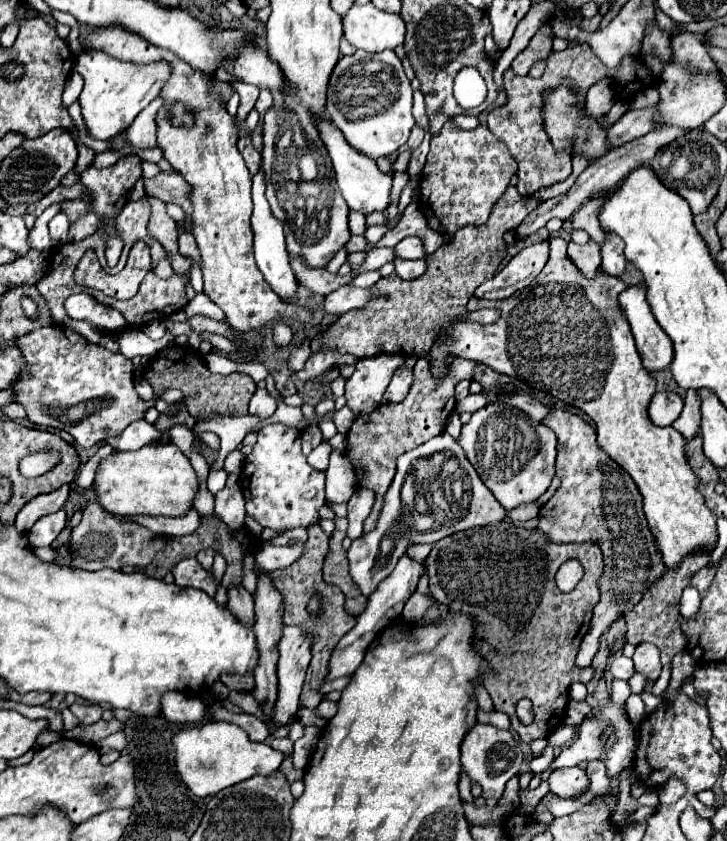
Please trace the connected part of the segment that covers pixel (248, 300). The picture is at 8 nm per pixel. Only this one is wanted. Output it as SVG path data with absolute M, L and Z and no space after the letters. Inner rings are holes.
M108 27L104 31L96 31L86 37L86 49L102 49L108 55L120 61L136 61L136 63L150 63L150 61L168 61L172 65L172 75L166 81L160 95L166 97L164 107L158 111L158 147L164 151L164 157L170 161L174 169L182 173L182 177L194 187L192 201L194 201L194 237L202 253L202 275L204 275L204 293L224 311L226 321L242 331L264 331L270 329L280 317L296 319L298 323L306 325L312 321L312 311L300 307L296 303L280 299L272 287L268 287L264 275L256 267L252 255L252 175L244 165L244 159L236 147L238 129L232 123L226 107L208 93L210 89L210 75L192 69L192 65L184 63L180 57L172 55L170 51L160 51L152 47L148 41L130 35L128 31L120 31L120 27ZM174 101L182 101L186 109L190 109L196 117L196 127L192 129L174 129L166 121L168 107ZM206 125L212 125L212 131L206 133Z

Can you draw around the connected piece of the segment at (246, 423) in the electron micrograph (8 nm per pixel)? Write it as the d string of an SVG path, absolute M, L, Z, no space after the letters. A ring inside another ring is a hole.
M242 415L242 417L224 417L224 419L212 419L212 421L198 421L194 427L194 433L200 431L214 431L220 437L220 453L216 463L222 465L224 457L234 451L240 441L252 431L252 427L258 427L260 423L266 423L266 419L258 415Z

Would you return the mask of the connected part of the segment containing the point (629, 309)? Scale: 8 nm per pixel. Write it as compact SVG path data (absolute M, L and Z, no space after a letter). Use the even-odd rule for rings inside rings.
M626 287L618 301L622 301L620 307L632 327L644 369L650 373L666 369L674 359L674 345L668 335L660 331L656 319L652 319L652 311L648 311L648 301L644 299L644 287Z

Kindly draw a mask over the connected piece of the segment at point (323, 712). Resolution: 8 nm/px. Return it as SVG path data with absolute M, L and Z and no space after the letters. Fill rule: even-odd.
M323 700L316 708L318 716L327 720L331 719L337 711L337 702Z

